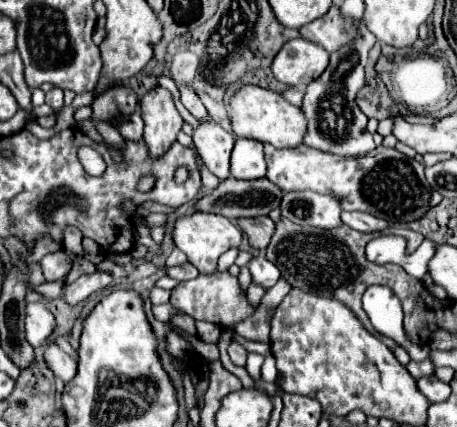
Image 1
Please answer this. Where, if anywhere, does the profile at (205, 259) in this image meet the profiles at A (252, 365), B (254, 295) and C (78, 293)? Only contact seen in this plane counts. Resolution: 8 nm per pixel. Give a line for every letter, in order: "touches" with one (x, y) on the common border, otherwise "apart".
A: apart
B: apart
C: apart

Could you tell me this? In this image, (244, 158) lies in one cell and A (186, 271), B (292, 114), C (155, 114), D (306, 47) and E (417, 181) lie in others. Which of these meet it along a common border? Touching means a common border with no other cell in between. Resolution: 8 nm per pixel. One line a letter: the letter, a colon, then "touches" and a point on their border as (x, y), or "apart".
A: apart
B: touches (250, 138)
C: apart
D: apart
E: touches (265, 159)

